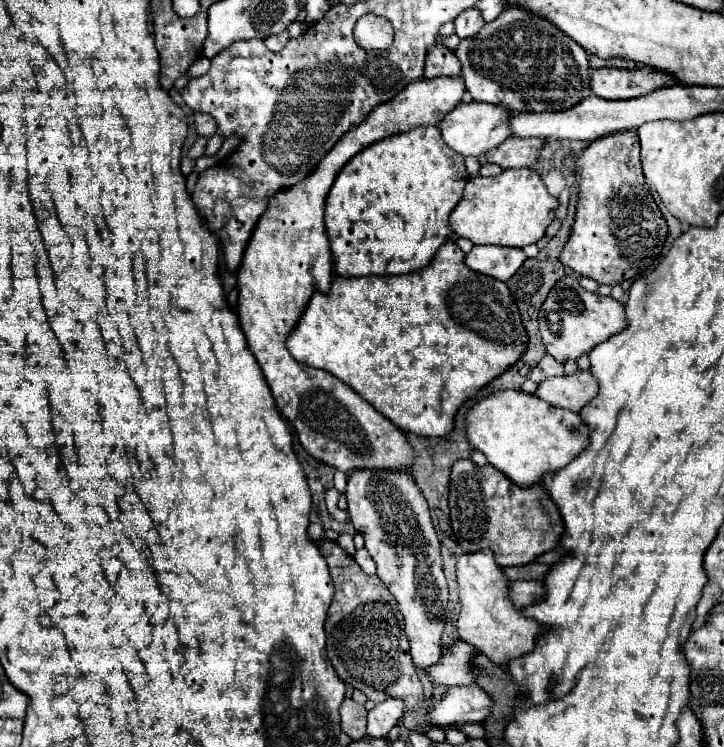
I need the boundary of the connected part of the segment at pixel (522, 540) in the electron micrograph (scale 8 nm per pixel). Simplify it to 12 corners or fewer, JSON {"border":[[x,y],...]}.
{"border":[[457,460],[449,512],[465,552],[525,566],[563,534],[541,484]]}

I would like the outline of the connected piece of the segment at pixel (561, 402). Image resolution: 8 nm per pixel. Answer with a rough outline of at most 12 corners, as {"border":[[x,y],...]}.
{"border":[[589,370],[551,376],[535,396],[579,412],[597,394]]}

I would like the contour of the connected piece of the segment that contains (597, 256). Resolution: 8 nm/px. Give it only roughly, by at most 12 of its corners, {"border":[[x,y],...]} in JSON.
{"border":[[637,134],[571,152],[575,224],[559,260],[619,284],[661,254],[667,224]]}

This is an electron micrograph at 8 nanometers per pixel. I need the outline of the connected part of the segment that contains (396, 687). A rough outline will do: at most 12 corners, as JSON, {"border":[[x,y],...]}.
{"border":[[329,540],[335,598],[327,658],[371,702],[405,700],[419,682],[395,598]]}

